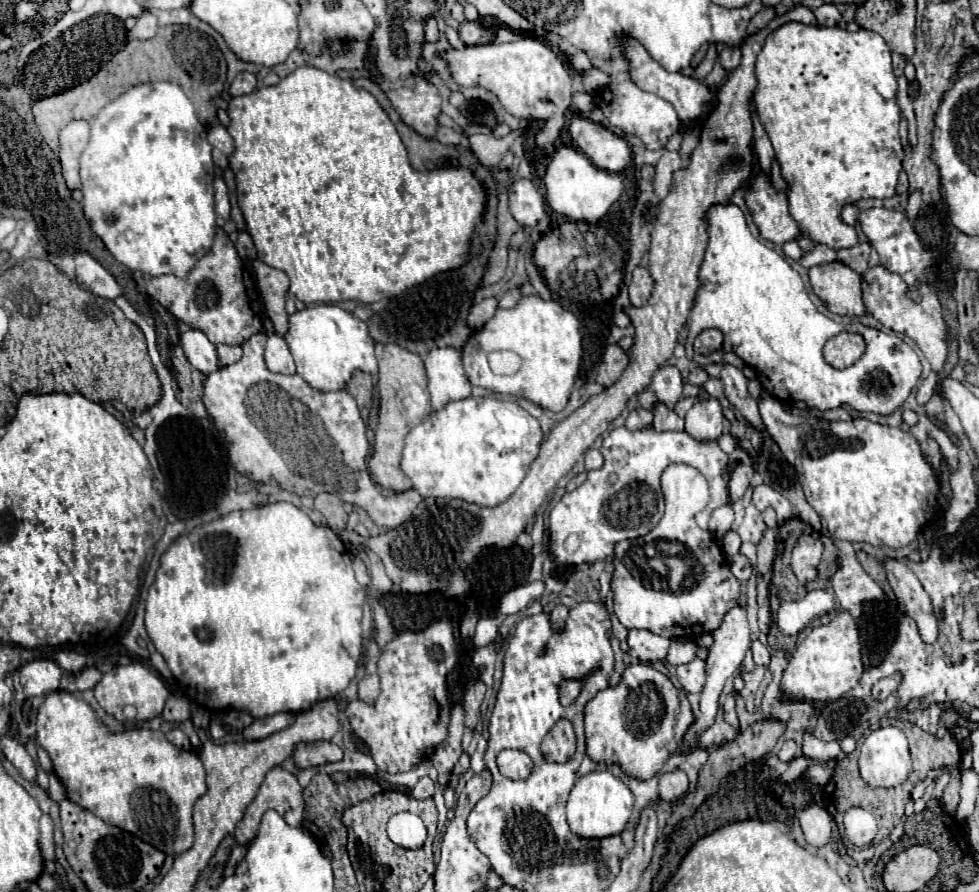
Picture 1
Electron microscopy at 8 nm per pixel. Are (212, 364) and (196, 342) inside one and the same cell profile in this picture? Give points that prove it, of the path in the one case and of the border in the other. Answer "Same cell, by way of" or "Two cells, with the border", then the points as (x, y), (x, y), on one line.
Same cell, by way of (213, 360)

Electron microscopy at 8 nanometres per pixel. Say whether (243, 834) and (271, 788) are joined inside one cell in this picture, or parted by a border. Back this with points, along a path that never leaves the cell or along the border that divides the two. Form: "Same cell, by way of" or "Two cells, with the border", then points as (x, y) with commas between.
Same cell, by way of (257, 813)

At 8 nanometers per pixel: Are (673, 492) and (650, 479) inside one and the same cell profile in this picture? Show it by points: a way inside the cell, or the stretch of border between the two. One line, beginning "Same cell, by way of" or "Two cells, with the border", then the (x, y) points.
Two cells, with the border (662, 518), (664, 516), (665, 511), (665, 499), (664, 494), (661, 490), (661, 476), (663, 475), (663, 472), (671, 464), (679, 464)

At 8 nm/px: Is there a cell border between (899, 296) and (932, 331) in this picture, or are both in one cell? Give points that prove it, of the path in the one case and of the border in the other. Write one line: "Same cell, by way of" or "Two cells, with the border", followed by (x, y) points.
Same cell, by way of (914, 314)

